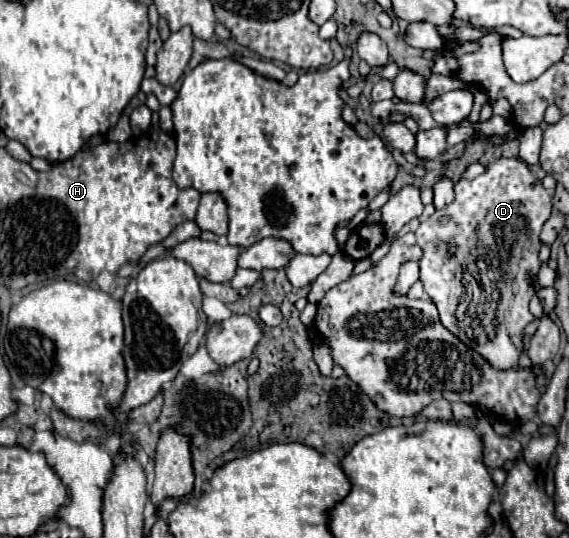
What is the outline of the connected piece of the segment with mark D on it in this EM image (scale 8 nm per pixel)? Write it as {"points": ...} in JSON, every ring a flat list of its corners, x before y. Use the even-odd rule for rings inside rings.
{"points":[[501,158,487,166,487,172,473,178,473,180,459,180,455,184,455,200,451,206,443,210,435,210,433,216,423,220,419,228,415,230,417,244,423,248,423,258,419,260,421,266,421,282,423,290,429,294,433,304,439,310,441,324,457,336,463,344,467,344,471,350,477,350,495,370,509,370,517,366,517,360,521,356,521,326,527,324,521,322,521,298,533,296,533,286,525,282,525,272,533,272,537,276,539,270,539,232,543,222,551,214,551,194,543,188,541,180,535,178,529,170,529,166,523,160,515,158],[441,216,447,216,447,222,439,222],[449,236,465,236,465,244,461,242,457,254,447,262,441,252,431,252,431,242,445,242],[509,302,511,314,509,314,509,334,505,326]]}

